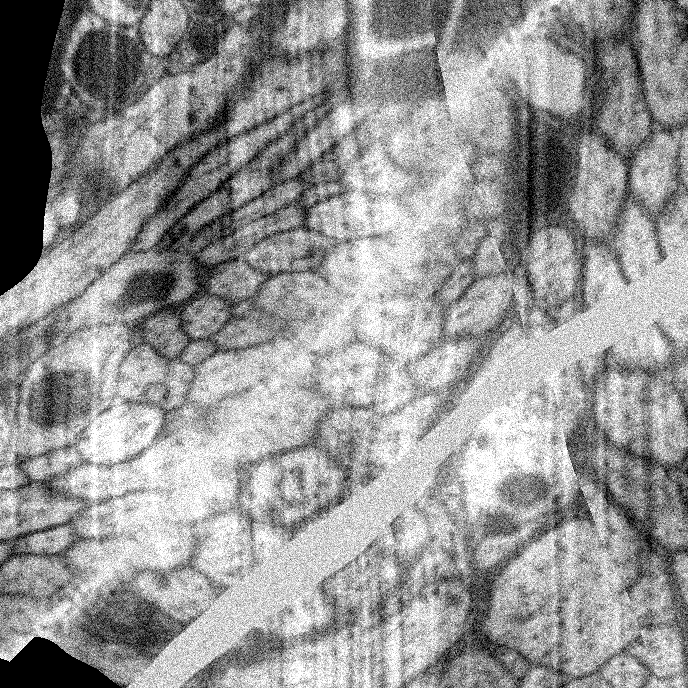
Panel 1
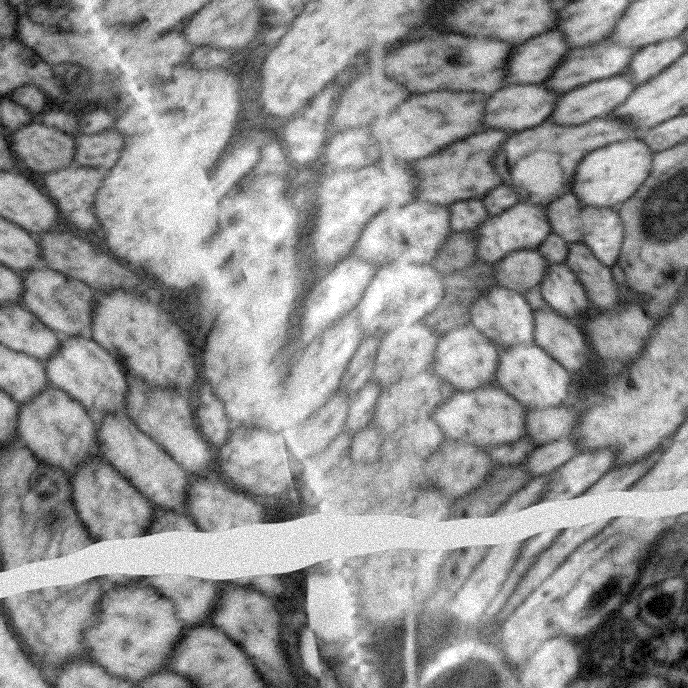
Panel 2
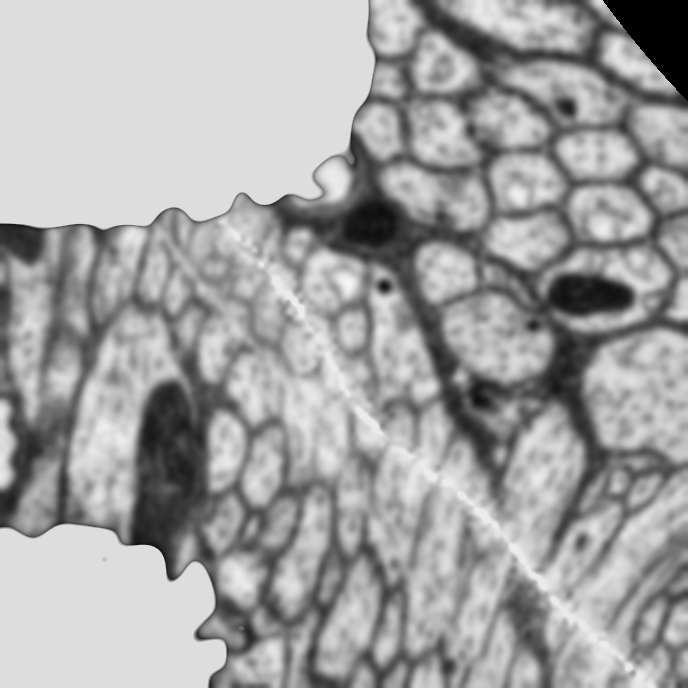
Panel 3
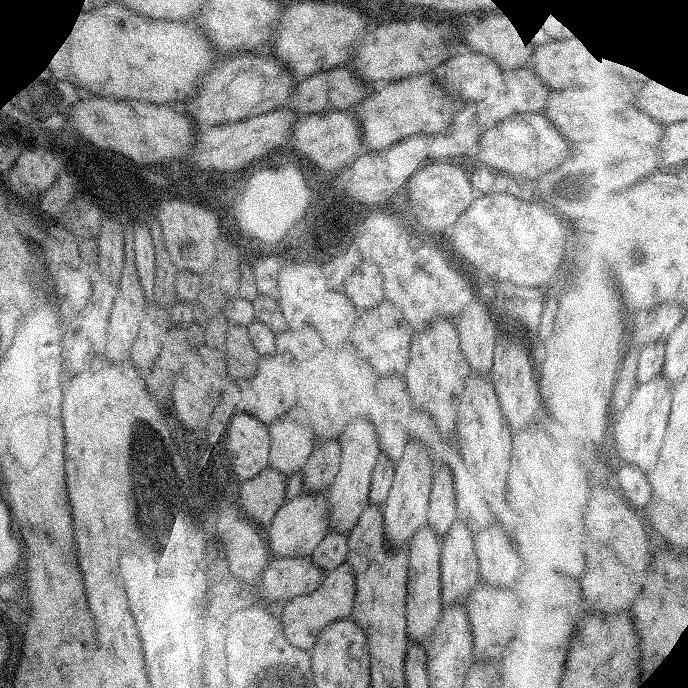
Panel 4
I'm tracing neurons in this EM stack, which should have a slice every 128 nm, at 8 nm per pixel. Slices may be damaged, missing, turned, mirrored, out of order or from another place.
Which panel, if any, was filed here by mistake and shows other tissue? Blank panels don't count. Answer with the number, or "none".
none

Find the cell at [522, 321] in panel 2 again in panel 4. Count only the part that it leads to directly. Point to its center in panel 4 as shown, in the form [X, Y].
[290, 445]

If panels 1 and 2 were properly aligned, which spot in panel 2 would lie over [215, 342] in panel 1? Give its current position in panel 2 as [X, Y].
[547, 256]

